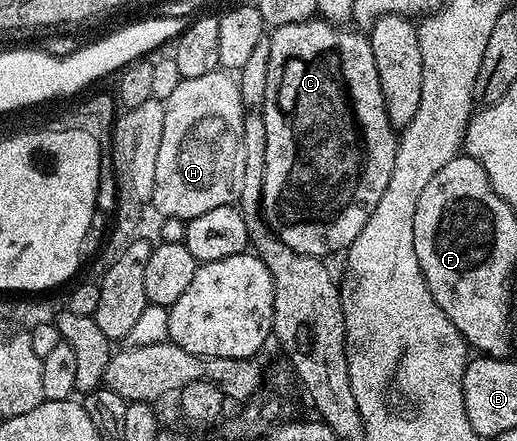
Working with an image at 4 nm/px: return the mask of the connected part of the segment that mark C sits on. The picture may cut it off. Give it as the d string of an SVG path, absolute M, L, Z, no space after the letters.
M320 17L295 25L272 28L268 38L271 41L271 65L267 65L267 93L263 104L267 129L267 165L263 169L261 194L264 218L269 224L269 230L279 241L283 241L283 245L287 245L287 249L295 249L295 253L326 257L325 255L333 255L336 251L344 252L355 241L355 237L359 237L363 225L367 225L367 217L375 213L375 205L379 205L379 197L383 197L383 189L387 189L387 181L391 181L391 169L395 169L399 135L387 117L387 105L383 103L383 89L379 89L379 73L375 69L371 45L360 30L342 29Z

